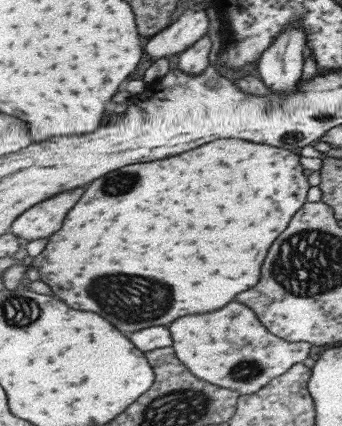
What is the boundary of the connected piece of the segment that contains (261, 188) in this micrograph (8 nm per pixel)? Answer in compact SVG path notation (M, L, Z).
M219 139L215 143L207 143L195 151L175 155L171 159L123 167L119 175L117 171L113 171L111 175L105 175L95 183L91 183L83 199L75 205L75 211L67 215L67 223L63 225L63 231L48 238L46 248L33 258L31 265L38 270L40 280L51 285L55 295L61 297L65 303L71 303L71 307L81 311L95 311L99 315L107 315L107 319L111 319L111 323L115 323L115 327L119 327L119 331L123 333L129 331L135 333L153 325L169 325L185 315L211 313L223 309L239 293L255 287L261 279L263 261L267 259L271 245L289 227L293 215L306 205L309 189L311 185L305 175L302 155L299 151L291 151L271 144L251 143L243 139Z

